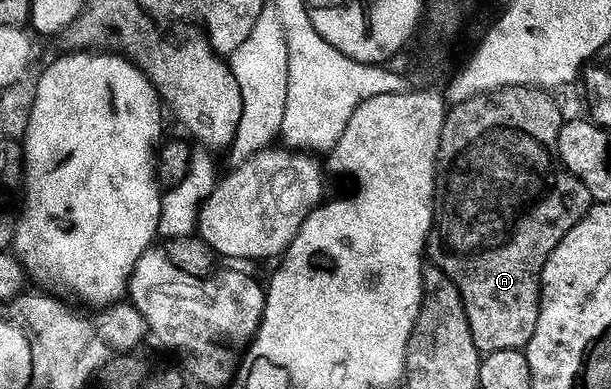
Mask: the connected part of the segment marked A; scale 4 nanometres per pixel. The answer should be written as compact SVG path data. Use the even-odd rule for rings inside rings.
M502 86L499 91L487 90L485 95L473 95L462 103L454 103L442 118L440 129L440 145L438 146L438 169L436 172L436 198L434 200L434 221L432 237L427 238L425 254L434 255L433 266L446 274L462 299L462 309L466 314L468 333L479 353L496 349L522 349L532 337L536 329L538 316L538 289L542 286L541 273L552 249L560 245L560 241L568 233L568 229L582 220L592 206L588 189L571 175L558 159L558 134L564 122L564 114L554 104L553 94L533 87Z

